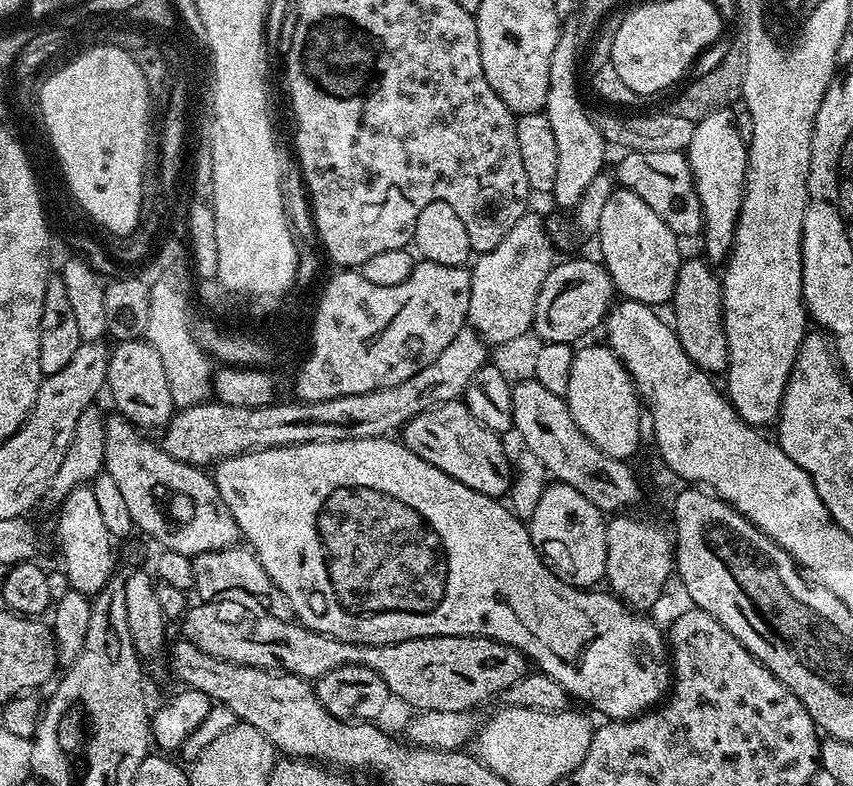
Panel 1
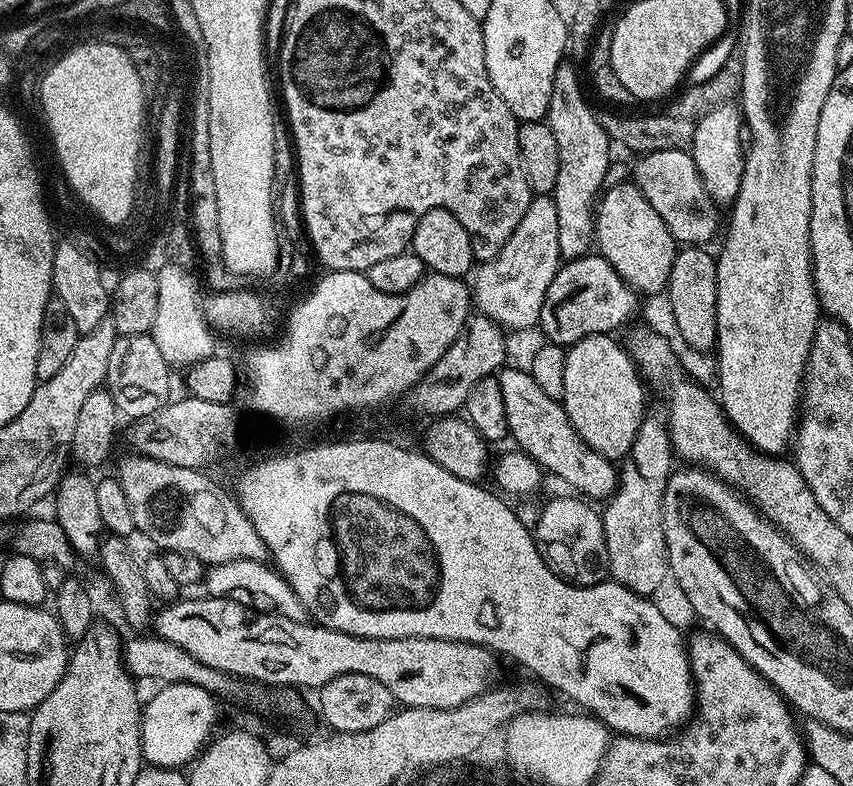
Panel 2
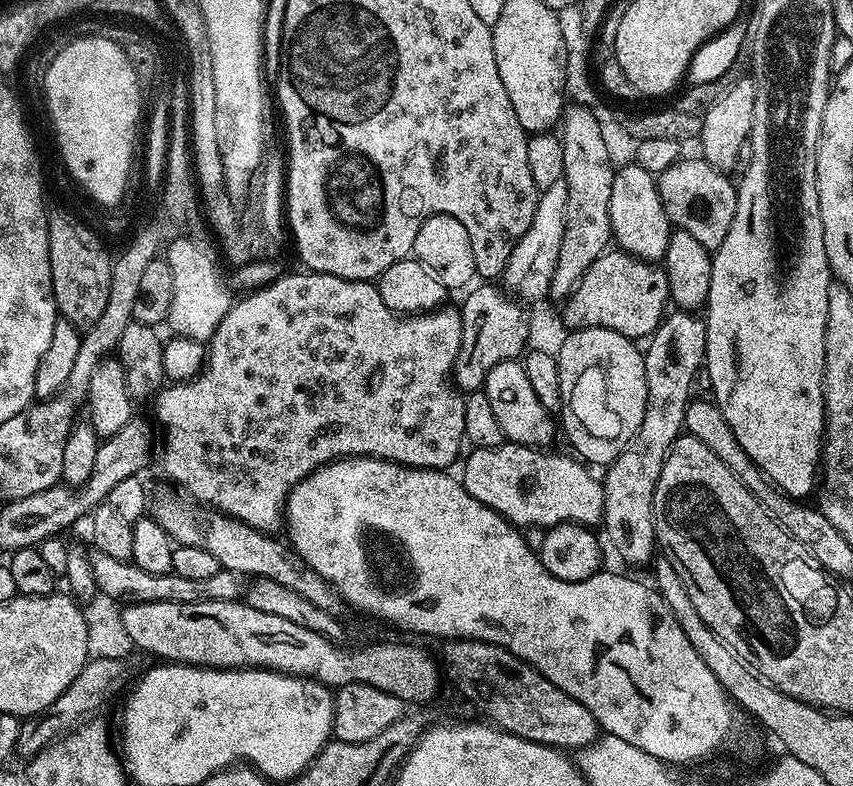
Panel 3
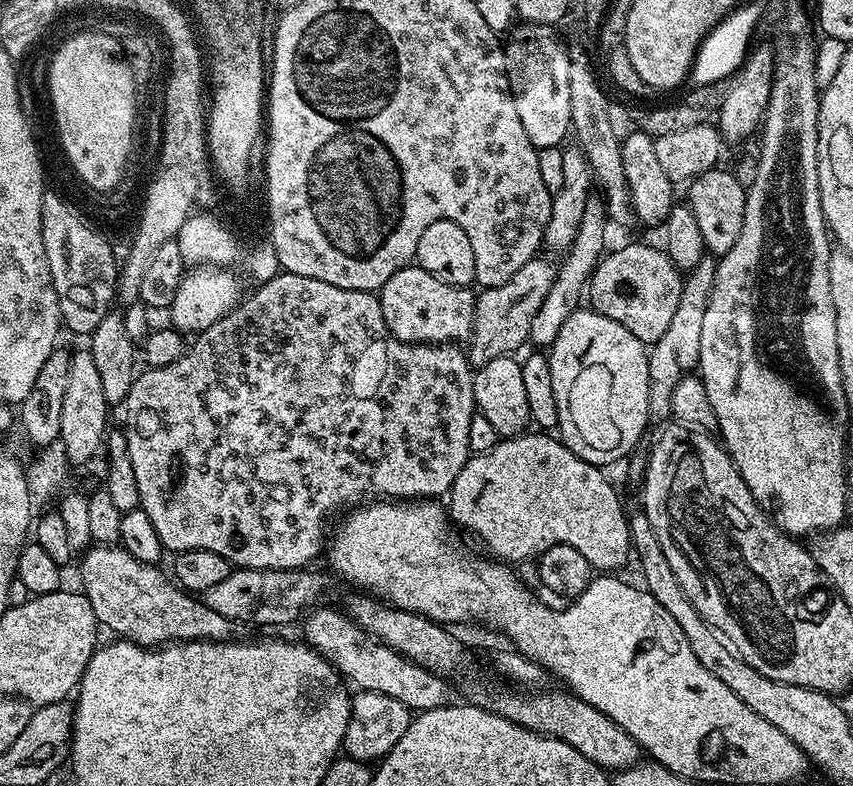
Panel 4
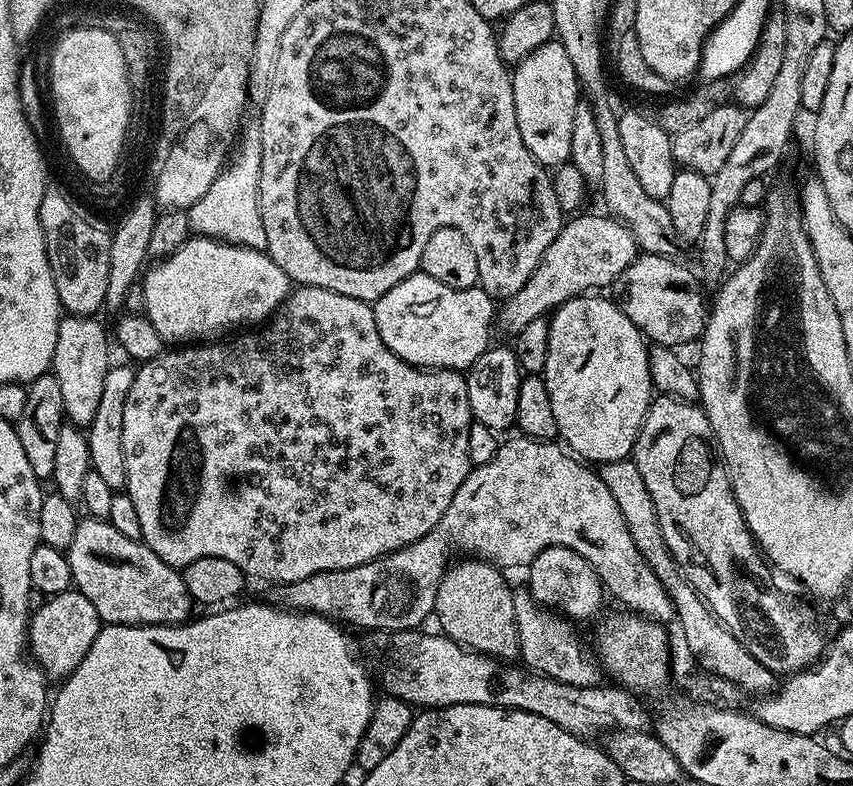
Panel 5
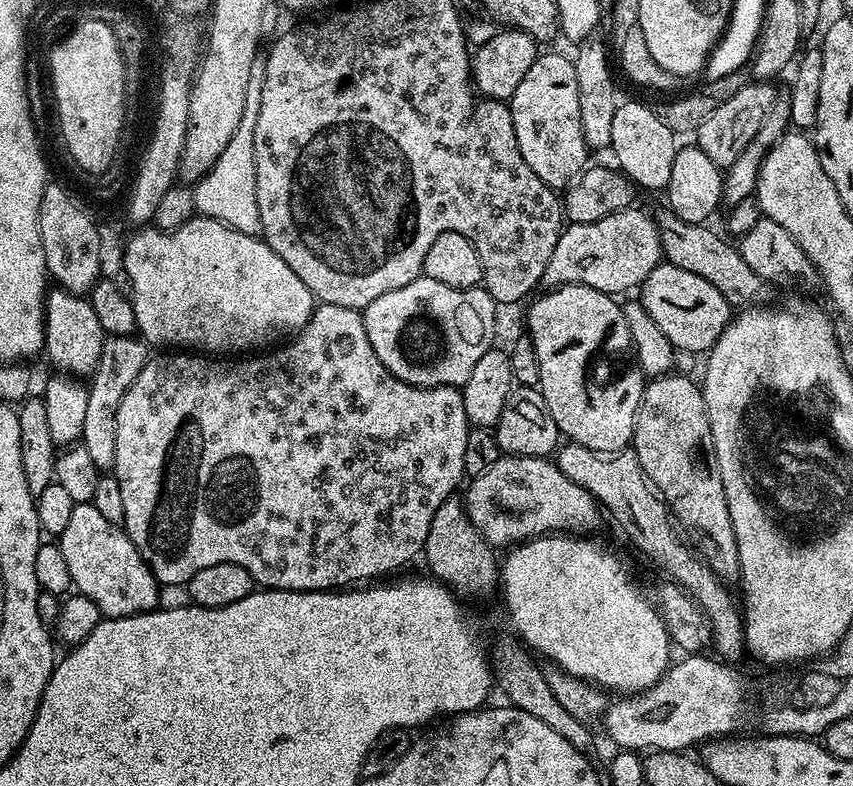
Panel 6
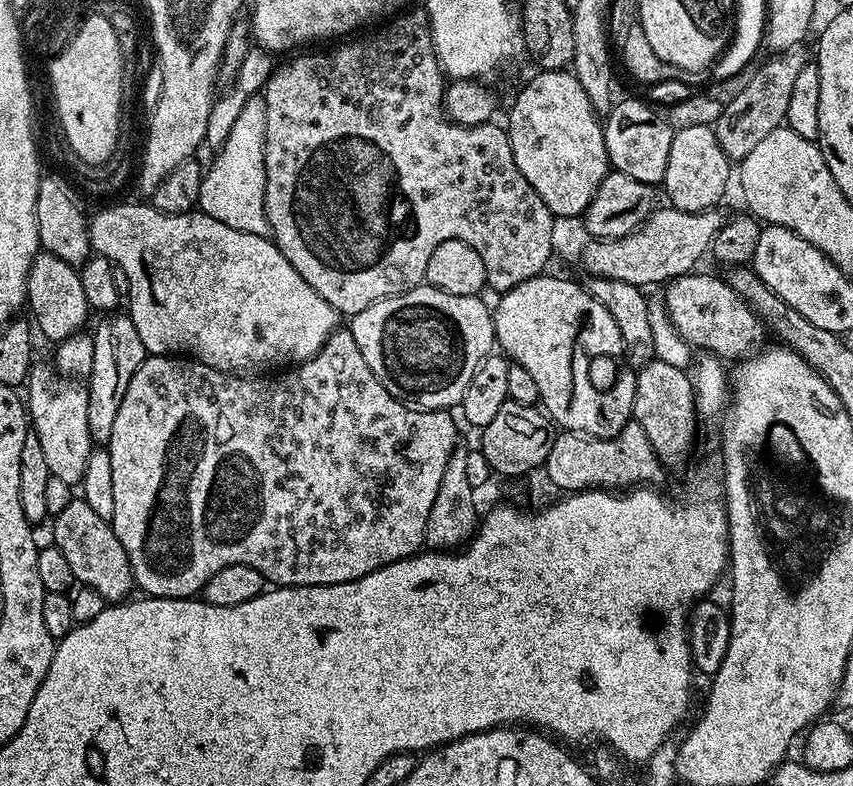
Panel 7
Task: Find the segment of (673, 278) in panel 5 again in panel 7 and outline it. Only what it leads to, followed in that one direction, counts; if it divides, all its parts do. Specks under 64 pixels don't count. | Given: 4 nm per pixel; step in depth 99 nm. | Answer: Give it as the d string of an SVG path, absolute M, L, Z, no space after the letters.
M693 270L687 276L678 276L675 280L669 280L663 289L663 291L665 290L664 297L662 297L663 306L668 311L670 322L678 330L680 337L687 344L691 344L693 349L703 350L705 353L723 358L725 361L736 362L757 351L765 343L766 328L756 316L756 311L732 289L727 279L720 277L719 280L716 276L707 276L706 273L699 272Z

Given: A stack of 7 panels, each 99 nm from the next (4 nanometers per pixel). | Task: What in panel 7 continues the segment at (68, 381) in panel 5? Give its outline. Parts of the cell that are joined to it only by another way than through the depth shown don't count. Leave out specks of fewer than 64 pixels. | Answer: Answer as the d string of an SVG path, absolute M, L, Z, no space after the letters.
M41 251L34 258L28 275L27 311L36 315L35 327L51 342L59 342L70 338L81 331L88 320L90 309L86 302L86 294L82 291L82 278L73 265L62 262L62 258L54 258L54 254Z

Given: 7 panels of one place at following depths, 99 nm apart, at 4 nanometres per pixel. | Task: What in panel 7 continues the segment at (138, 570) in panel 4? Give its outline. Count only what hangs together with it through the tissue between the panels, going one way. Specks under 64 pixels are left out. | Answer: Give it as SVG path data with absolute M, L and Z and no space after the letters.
M74 498L66 510L55 513L52 524L51 543L66 558L70 570L74 570L76 584L85 588L93 588L106 602L124 602L133 591L132 567L128 564L126 550L122 550L122 542L118 542L118 534L114 534L109 521L98 518L94 510L83 498Z

